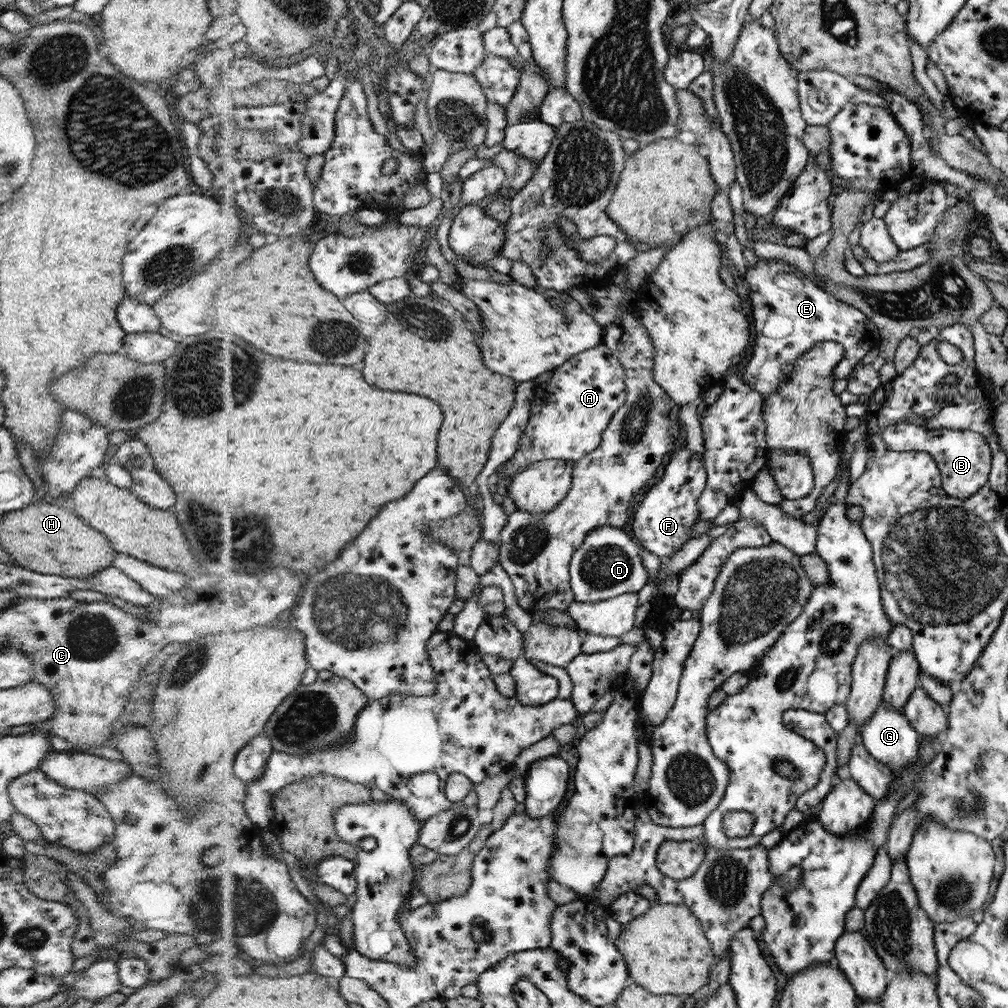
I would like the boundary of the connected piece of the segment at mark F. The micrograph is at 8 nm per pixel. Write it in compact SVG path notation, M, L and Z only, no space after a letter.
M682 444L674 450L664 475L661 482L644 494L641 505L634 510L633 521L628 528L644 549L661 559L669 559L693 537L690 533L694 524L700 520L697 502L706 487L707 472L703 460L699 461L698 456Z

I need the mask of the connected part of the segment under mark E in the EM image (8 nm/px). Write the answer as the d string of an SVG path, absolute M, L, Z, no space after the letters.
M771 259L747 265L745 281L750 286L752 323L756 334L753 351L743 364L745 381L763 395L781 388L791 380L795 364L817 342L832 341L842 345L844 356L834 367L834 378L847 378L863 356L881 340L876 325L857 307L838 301L814 281L798 274L790 263Z

